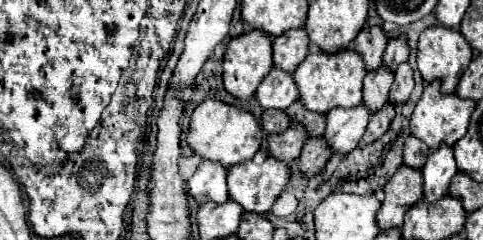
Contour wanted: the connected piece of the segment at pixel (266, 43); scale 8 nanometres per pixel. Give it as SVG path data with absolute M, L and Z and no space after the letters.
M261 30L241 34L229 42L223 56L223 86L231 96L247 100L271 66L271 38Z

